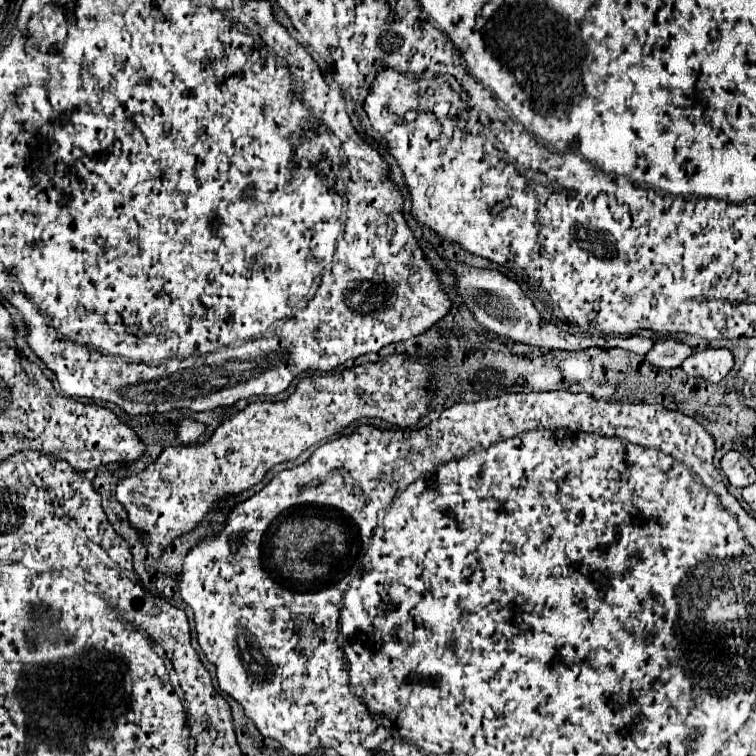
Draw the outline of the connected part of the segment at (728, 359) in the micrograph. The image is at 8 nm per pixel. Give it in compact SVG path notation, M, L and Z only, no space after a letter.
M704 349L692 353L692 357L684 359L682 369L688 375L702 377L710 383L718 383L734 365L734 357L728 349Z

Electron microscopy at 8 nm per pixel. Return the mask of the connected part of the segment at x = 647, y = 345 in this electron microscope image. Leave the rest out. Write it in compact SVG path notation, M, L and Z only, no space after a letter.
M610 335L610 347L620 347L626 351L634 351L638 355L646 355L648 349L652 349L654 341L646 339L642 335L630 335L630 337L614 337Z

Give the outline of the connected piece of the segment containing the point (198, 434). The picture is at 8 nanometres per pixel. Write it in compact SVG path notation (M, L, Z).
M182 417L182 421L178 421L176 425L176 435L180 443L194 443L198 439L202 439L206 433L206 425L200 421L194 421L190 417Z

